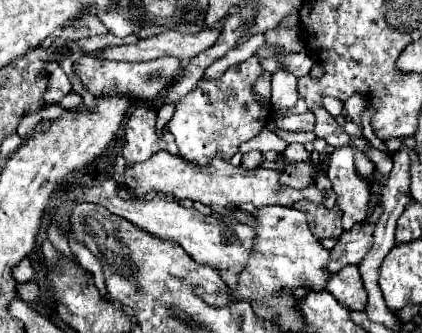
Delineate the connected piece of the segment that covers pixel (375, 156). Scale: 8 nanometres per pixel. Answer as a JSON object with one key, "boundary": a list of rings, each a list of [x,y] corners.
{"boundary":[[[368,146],[366,148],[366,156],[374,162],[374,166],[376,166],[376,170],[380,172],[380,174],[390,174],[390,170],[392,170],[392,160],[390,160],[390,156],[386,156],[384,152],[380,152],[380,150],[376,150],[376,148],[372,148],[372,146]]]}

